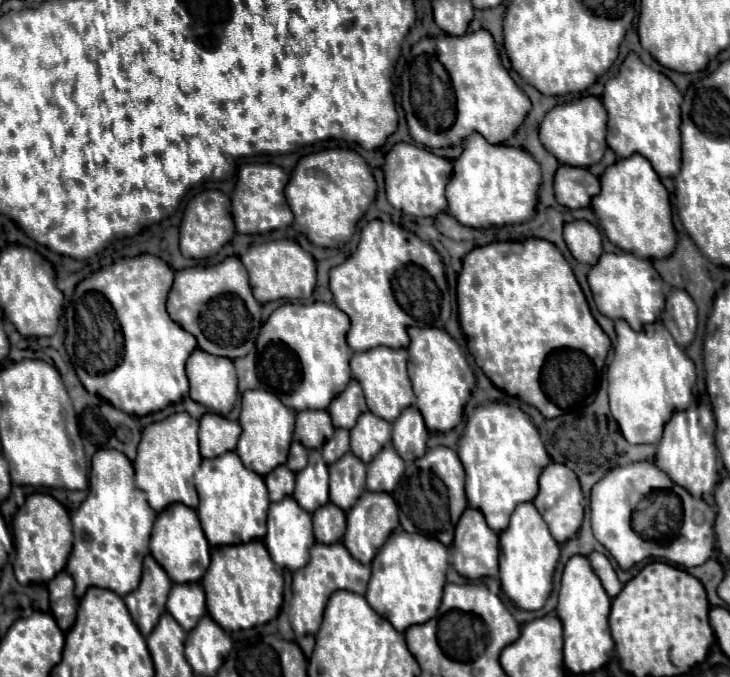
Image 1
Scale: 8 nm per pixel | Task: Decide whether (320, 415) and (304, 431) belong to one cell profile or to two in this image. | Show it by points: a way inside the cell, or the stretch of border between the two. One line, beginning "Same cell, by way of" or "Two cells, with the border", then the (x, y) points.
Same cell, by way of (311, 423)

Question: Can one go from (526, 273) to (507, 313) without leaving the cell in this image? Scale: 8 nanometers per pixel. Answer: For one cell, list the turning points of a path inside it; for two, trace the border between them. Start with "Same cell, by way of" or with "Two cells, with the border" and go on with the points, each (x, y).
Same cell, by way of (514, 304)

